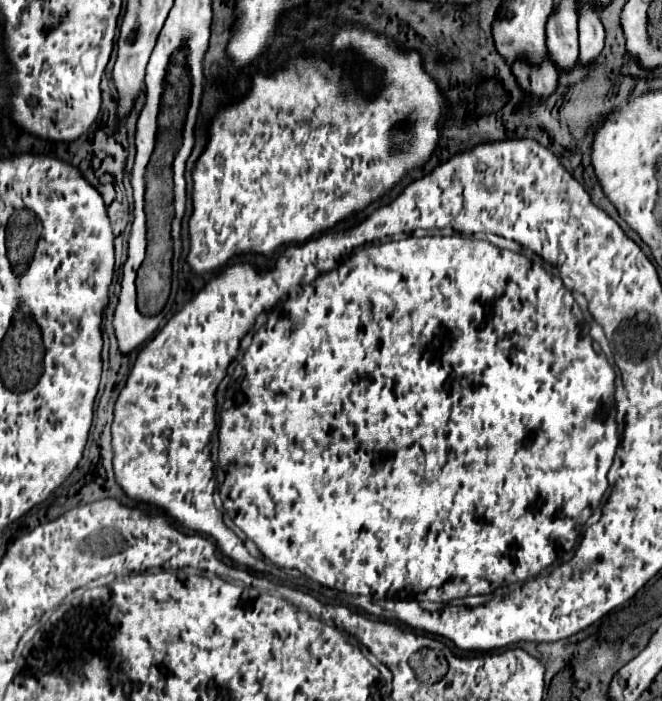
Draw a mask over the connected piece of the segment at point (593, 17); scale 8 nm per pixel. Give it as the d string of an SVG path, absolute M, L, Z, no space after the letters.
M585 5L579 13L579 61L589 67L603 51L605 31L599 21L599 11L593 5Z

